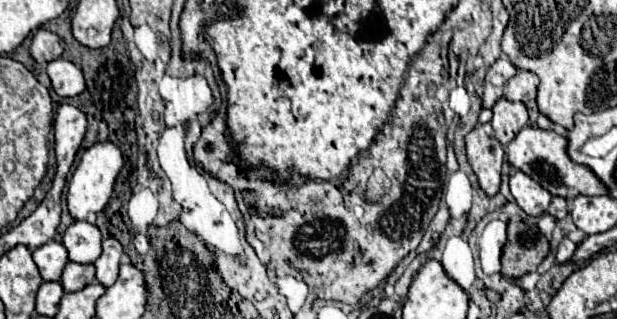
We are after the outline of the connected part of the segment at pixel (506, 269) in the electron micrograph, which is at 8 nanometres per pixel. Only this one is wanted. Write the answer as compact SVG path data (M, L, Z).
M509 221L507 243L501 255L501 273L509 279L519 279L531 273L549 253L549 241L537 225L525 221Z

